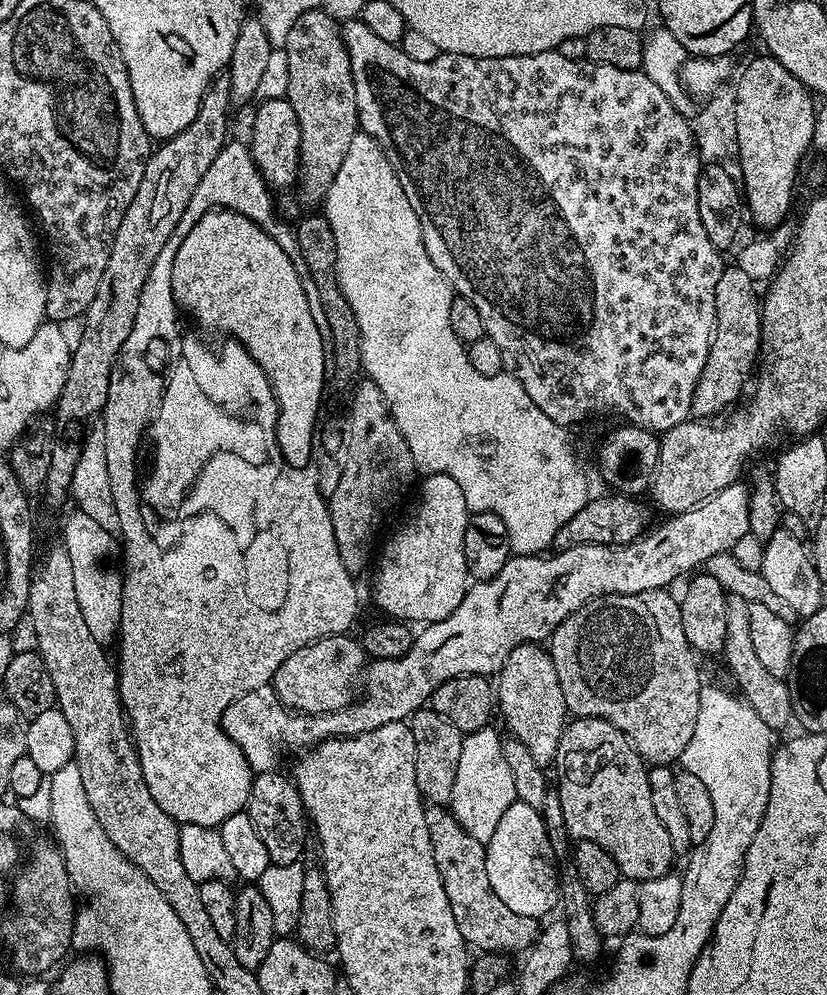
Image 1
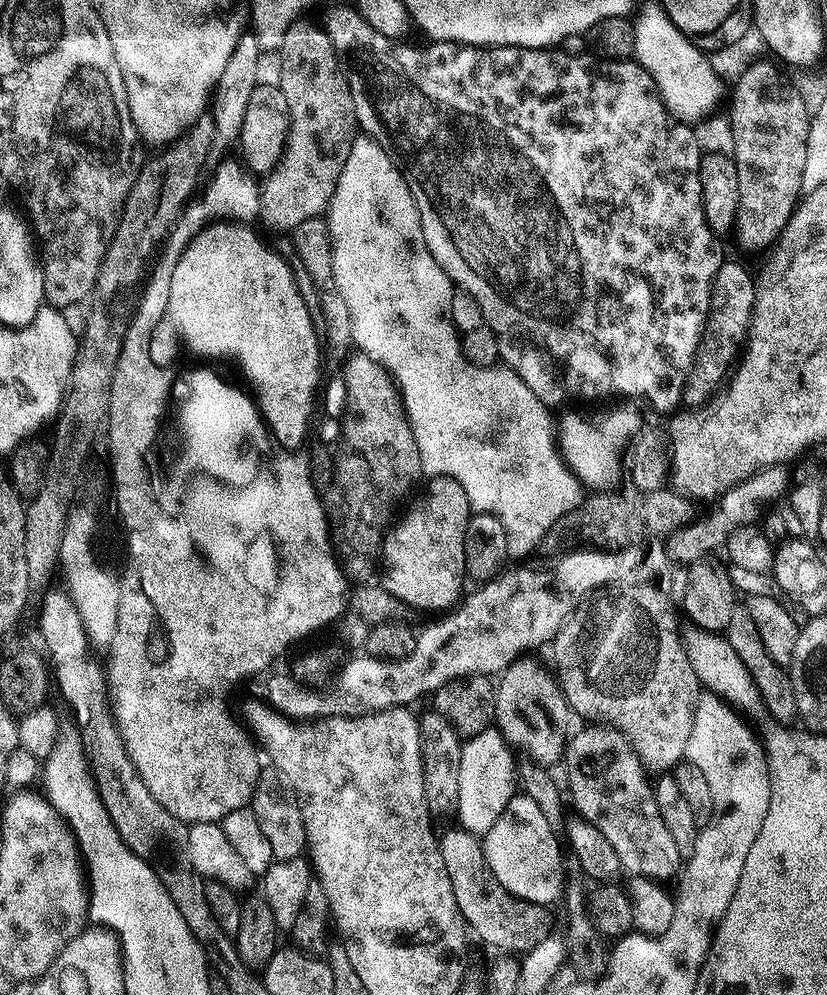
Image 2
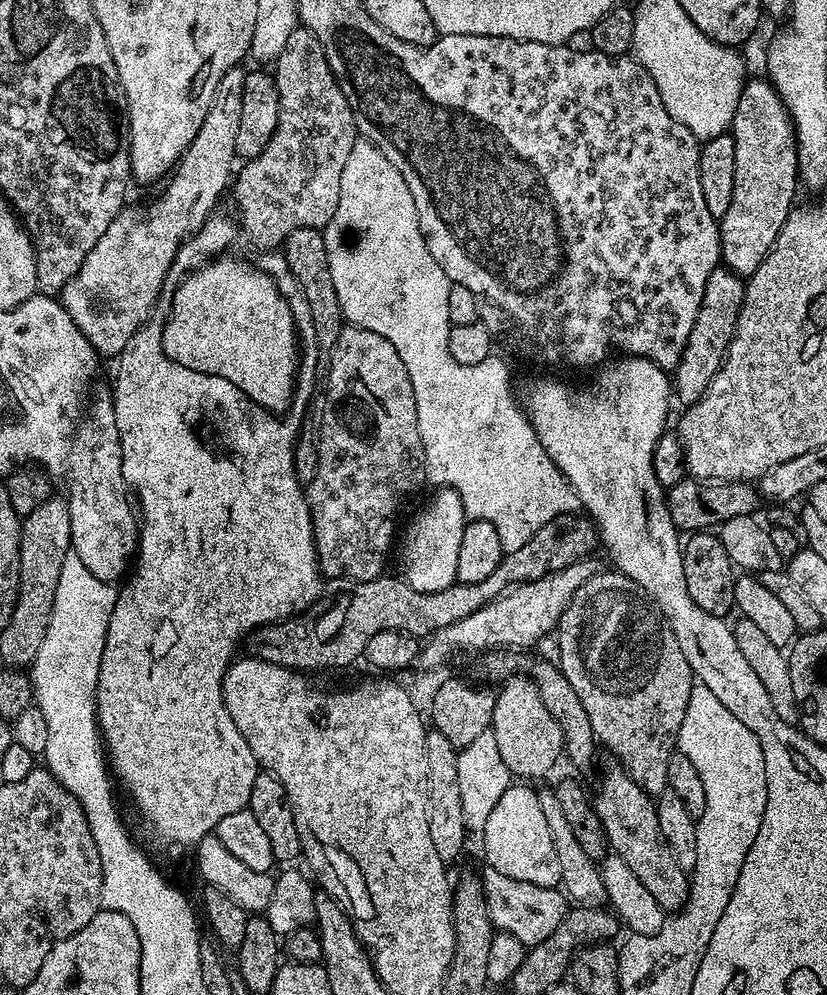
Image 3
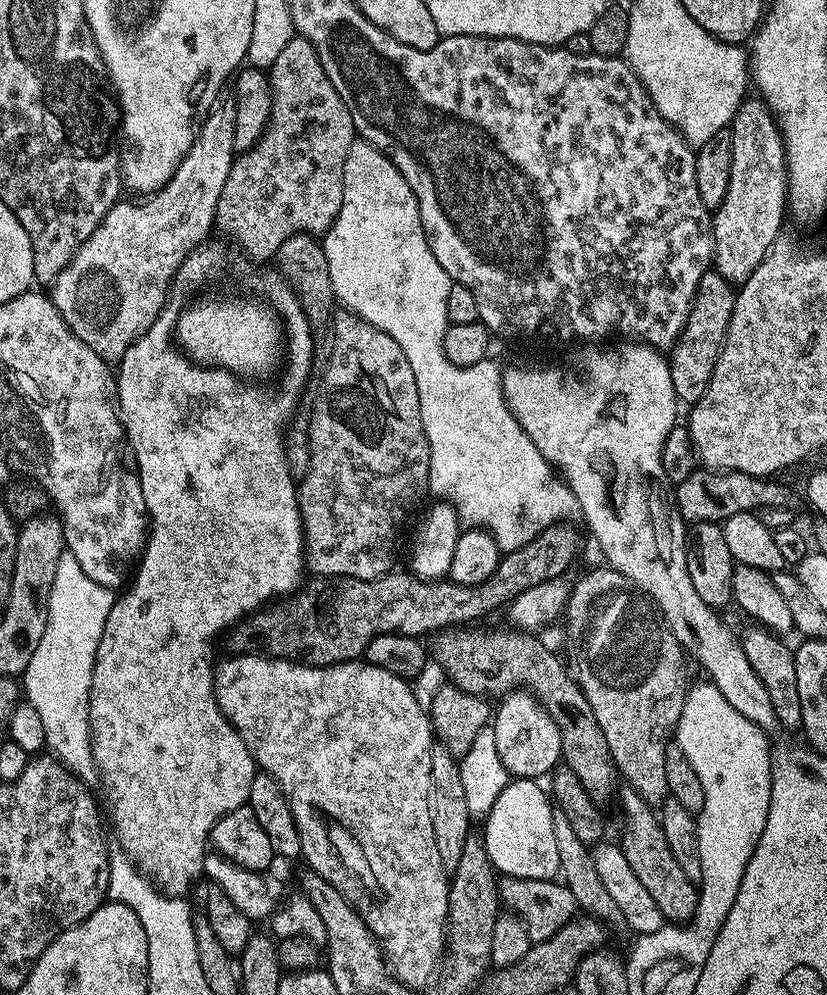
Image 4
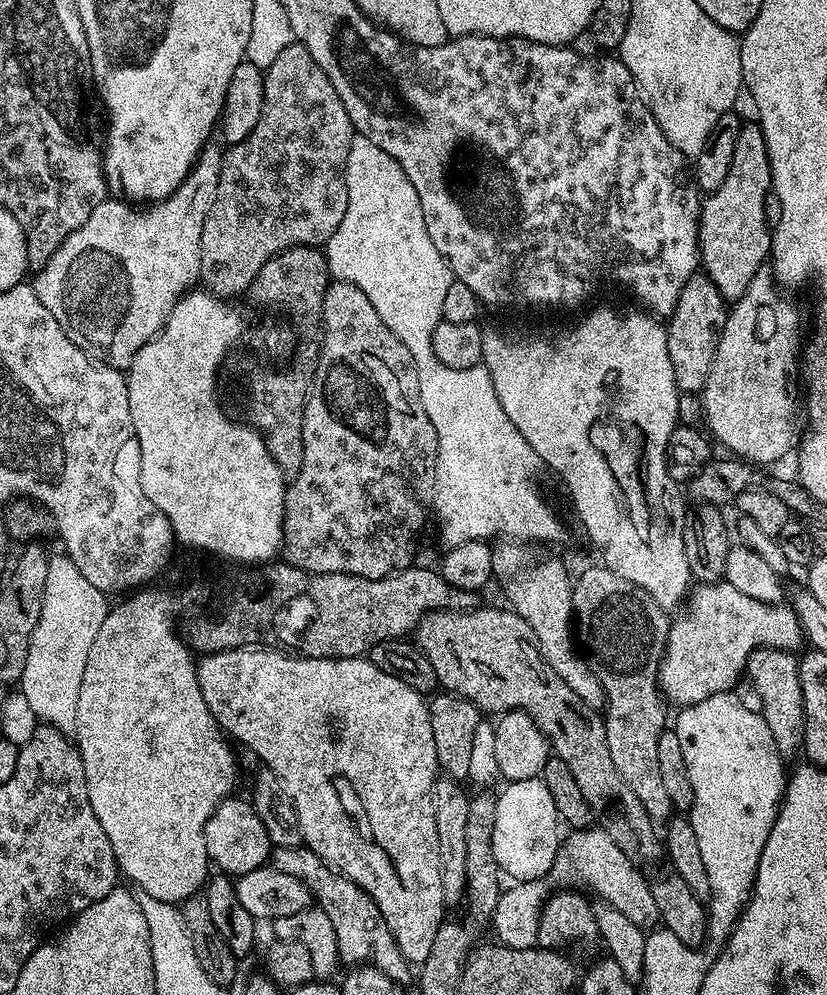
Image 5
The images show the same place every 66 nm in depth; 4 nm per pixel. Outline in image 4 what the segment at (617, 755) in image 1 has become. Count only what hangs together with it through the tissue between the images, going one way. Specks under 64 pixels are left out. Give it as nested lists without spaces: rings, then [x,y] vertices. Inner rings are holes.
[[[625,787],[624,792],[624,837],[618,840],[620,849],[626,854],[626,862],[630,862],[630,870],[638,874],[638,882],[646,886],[650,898],[658,902],[658,910],[662,910],[665,921],[676,926],[687,925],[698,906],[697,881],[686,878],[682,866],[674,854],[670,854],[670,846],[666,846],[666,834],[662,834],[660,817],[654,811],[653,805],[635,792],[633,788]]]

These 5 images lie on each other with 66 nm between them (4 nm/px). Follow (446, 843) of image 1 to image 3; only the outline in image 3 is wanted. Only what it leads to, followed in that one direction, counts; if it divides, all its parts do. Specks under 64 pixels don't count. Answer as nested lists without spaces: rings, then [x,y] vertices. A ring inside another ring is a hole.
[[[490,866],[485,867],[482,879],[493,929],[510,933],[526,946],[546,942],[569,914],[570,901],[559,887],[547,888],[534,886],[534,882],[518,882]]]

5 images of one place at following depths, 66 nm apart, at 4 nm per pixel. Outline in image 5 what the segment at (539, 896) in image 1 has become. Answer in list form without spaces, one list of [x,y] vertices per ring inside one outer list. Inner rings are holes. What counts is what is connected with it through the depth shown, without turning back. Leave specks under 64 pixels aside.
[[[543,779],[513,780],[507,785],[504,793],[496,796],[496,813],[494,814],[494,858],[498,862],[501,873],[505,877],[513,876],[516,882],[526,880],[542,880],[547,877],[554,866],[554,858],[562,843],[562,821],[554,806],[554,798],[550,798],[550,790],[546,790]]]

